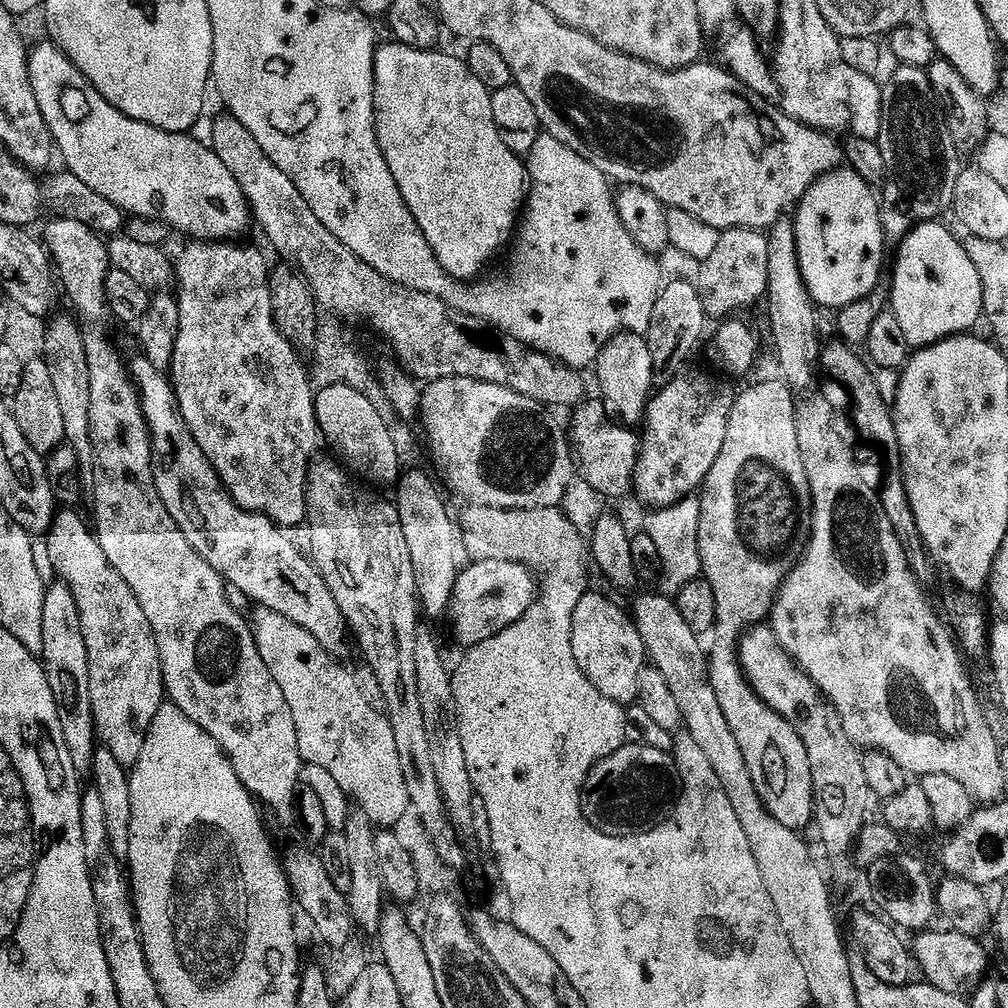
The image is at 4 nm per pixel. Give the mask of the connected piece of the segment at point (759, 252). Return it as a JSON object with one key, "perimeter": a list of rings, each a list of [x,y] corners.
{"perimeter":[[[734,228],[725,233],[720,241],[711,245],[708,288],[716,292],[716,304],[720,304],[720,308],[744,310],[747,304],[756,304],[759,300],[761,303],[765,299],[770,266],[769,237],[755,228]]]}

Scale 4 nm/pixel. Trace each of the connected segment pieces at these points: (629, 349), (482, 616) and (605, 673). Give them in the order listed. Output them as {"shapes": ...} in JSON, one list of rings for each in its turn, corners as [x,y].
{"shapes":[[[[622,332],[614,336],[602,348],[593,368],[602,381],[602,388],[606,390],[603,401],[607,412],[619,418],[627,427],[636,428],[643,425],[654,394],[654,371],[658,368],[649,351],[645,335]]],[[[488,561],[468,564],[456,584],[456,591],[451,597],[452,616],[456,619],[456,632],[460,636],[468,635],[470,638],[479,637],[481,634],[492,634],[497,629],[504,629],[518,622],[530,609],[536,600],[538,587],[537,577],[528,569],[527,564],[512,561]]],[[[591,590],[578,603],[574,613],[574,629],[580,668],[600,695],[621,706],[637,705],[642,697],[642,688],[648,686],[656,672],[650,665],[644,638],[631,613],[606,595]]]]}

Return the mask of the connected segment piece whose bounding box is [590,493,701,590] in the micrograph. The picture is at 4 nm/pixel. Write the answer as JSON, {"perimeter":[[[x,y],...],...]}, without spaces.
{"perimeter":[[[635,493],[608,498],[606,508],[603,510],[603,516],[596,528],[593,529],[590,542],[593,563],[597,569],[599,567],[604,572],[603,579],[608,584],[612,583],[614,578],[622,582],[624,576],[626,576],[626,572],[616,572],[616,570],[620,570],[620,562],[622,560],[616,560],[616,556],[610,556],[610,532],[612,532],[612,528],[616,532],[616,526],[612,526],[614,524],[612,520],[608,524],[609,516],[622,518],[622,524],[631,528],[634,534],[641,534],[642,532],[648,536],[656,548],[668,585],[676,586],[676,589],[682,590],[685,585],[699,577],[699,556],[696,545],[701,518],[701,500],[699,495],[693,494],[684,497],[678,503],[662,509],[647,509],[647,506],[640,502],[640,498]]]}

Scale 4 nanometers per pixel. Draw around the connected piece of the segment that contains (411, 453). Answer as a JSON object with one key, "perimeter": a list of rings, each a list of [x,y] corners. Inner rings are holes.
{"perimeter":[[[336,385],[330,388],[320,388],[315,393],[315,397],[322,415],[322,436],[324,432],[325,438],[336,448],[337,454],[335,453],[335,455],[343,463],[348,462],[358,473],[378,484],[394,486],[397,485],[403,475],[402,459],[408,468],[417,464],[422,450],[420,446],[418,448],[414,444],[413,425],[398,418],[397,412],[385,391],[362,392],[350,385]]]}

